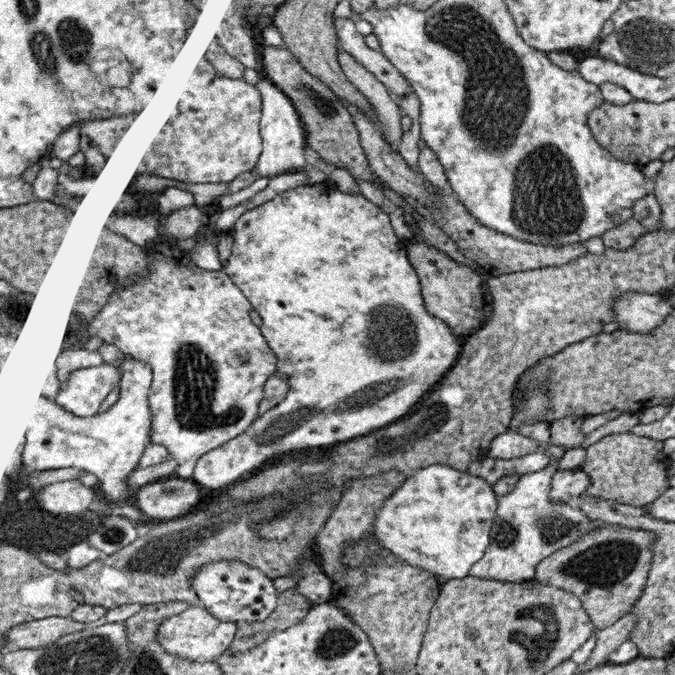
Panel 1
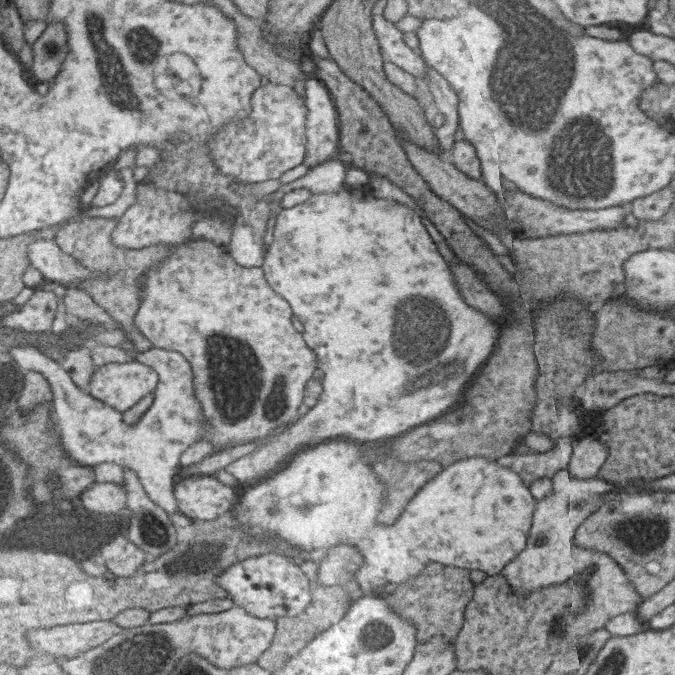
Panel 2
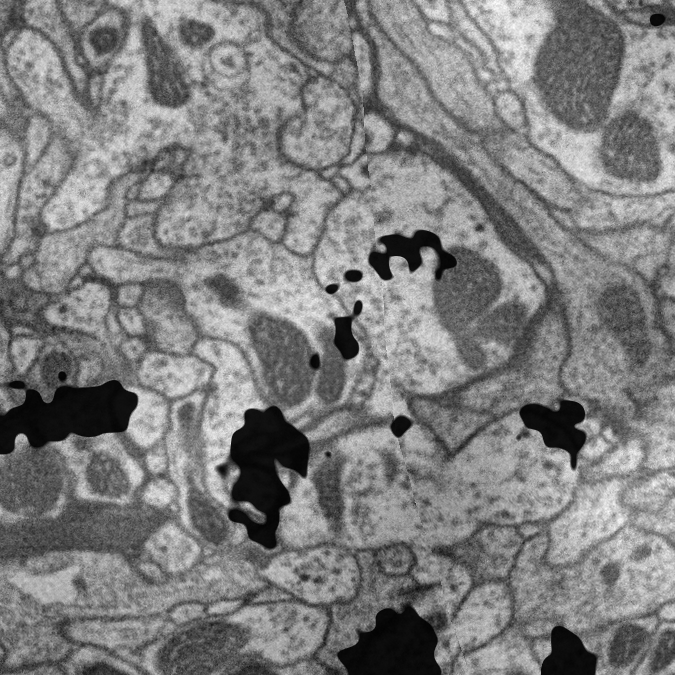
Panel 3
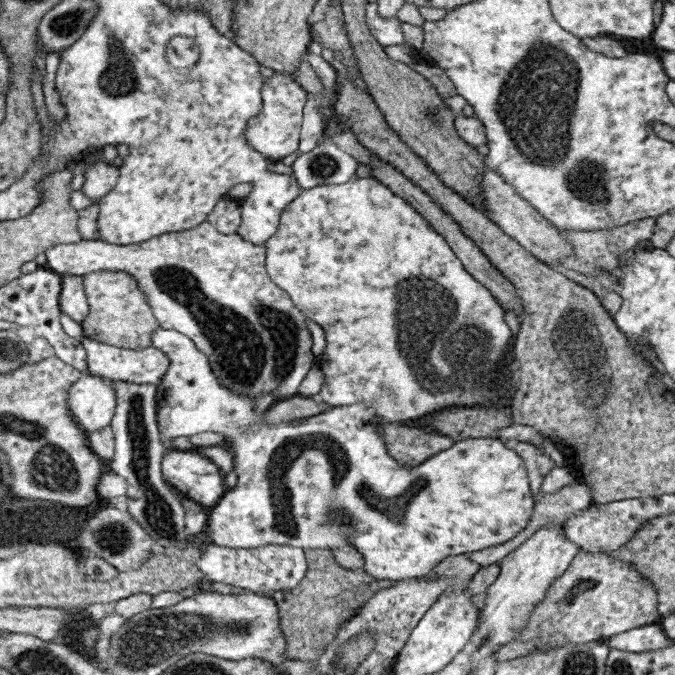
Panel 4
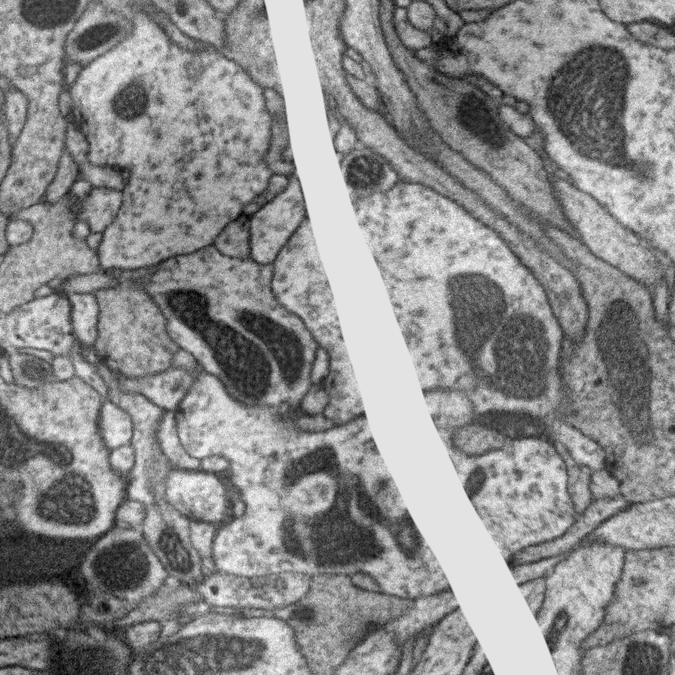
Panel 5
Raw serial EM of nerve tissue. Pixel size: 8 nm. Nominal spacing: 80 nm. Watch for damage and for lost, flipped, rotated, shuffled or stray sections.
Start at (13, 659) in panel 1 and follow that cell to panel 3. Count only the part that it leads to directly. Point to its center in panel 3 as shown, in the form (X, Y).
(191, 662)

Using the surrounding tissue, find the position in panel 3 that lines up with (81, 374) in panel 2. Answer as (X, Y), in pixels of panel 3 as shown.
(130, 367)

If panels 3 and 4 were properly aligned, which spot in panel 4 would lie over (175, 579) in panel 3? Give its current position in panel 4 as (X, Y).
(120, 570)

